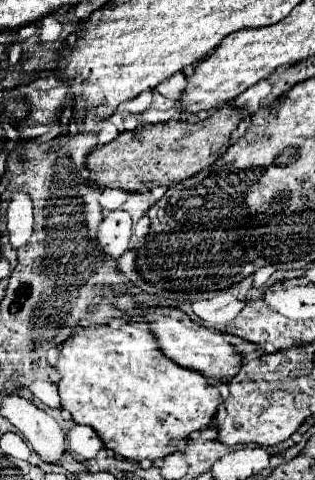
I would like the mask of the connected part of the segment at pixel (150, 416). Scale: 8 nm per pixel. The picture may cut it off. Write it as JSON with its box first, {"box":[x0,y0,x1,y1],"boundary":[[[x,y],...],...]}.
{"box":[55,322,221,460],"boundary":[[[125,322],[121,328],[113,328],[109,324],[103,326],[87,326],[75,328],[73,334],[61,344],[59,358],[55,364],[61,380],[57,382],[61,408],[77,422],[91,426],[103,444],[115,452],[115,456],[139,460],[157,460],[163,458],[177,448],[169,446],[173,438],[189,438],[191,432],[203,430],[217,412],[221,404],[221,394],[217,386],[197,370],[183,368],[163,356],[153,340],[153,334],[135,322]]]}

